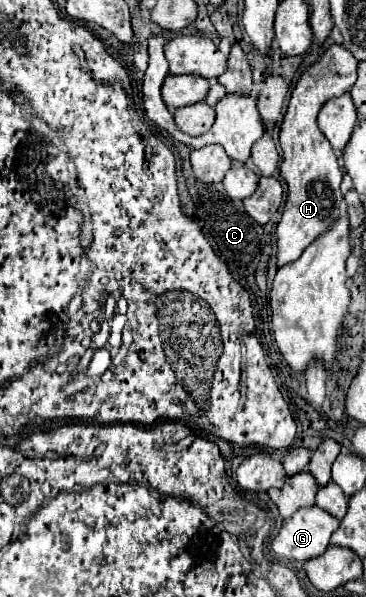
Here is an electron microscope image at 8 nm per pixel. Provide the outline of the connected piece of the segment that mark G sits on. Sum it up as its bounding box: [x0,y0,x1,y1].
[272,507,340,561]

